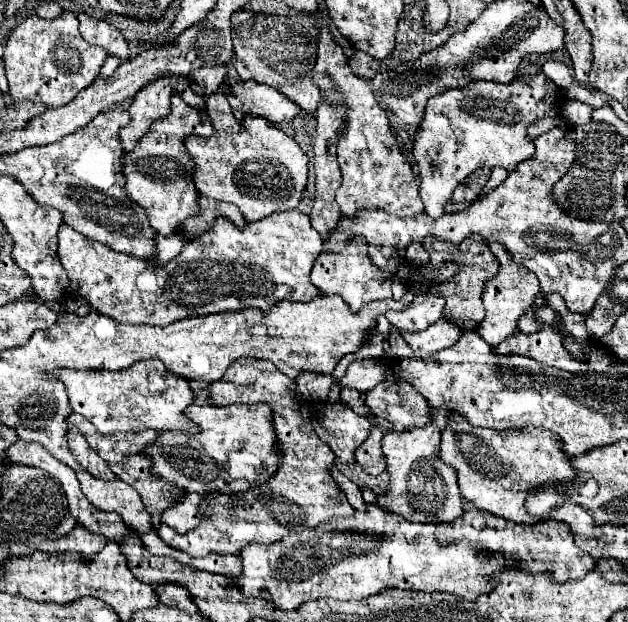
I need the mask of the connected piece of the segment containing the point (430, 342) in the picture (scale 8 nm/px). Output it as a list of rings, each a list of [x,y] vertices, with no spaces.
[[[446,319],[436,321],[434,325],[430,325],[426,331],[420,331],[420,333],[400,331],[400,335],[412,347],[412,351],[416,353],[416,357],[422,357],[422,359],[430,357],[432,353],[436,353],[440,349],[452,347],[458,341],[460,333],[462,331],[456,329],[456,325],[452,325]]]

